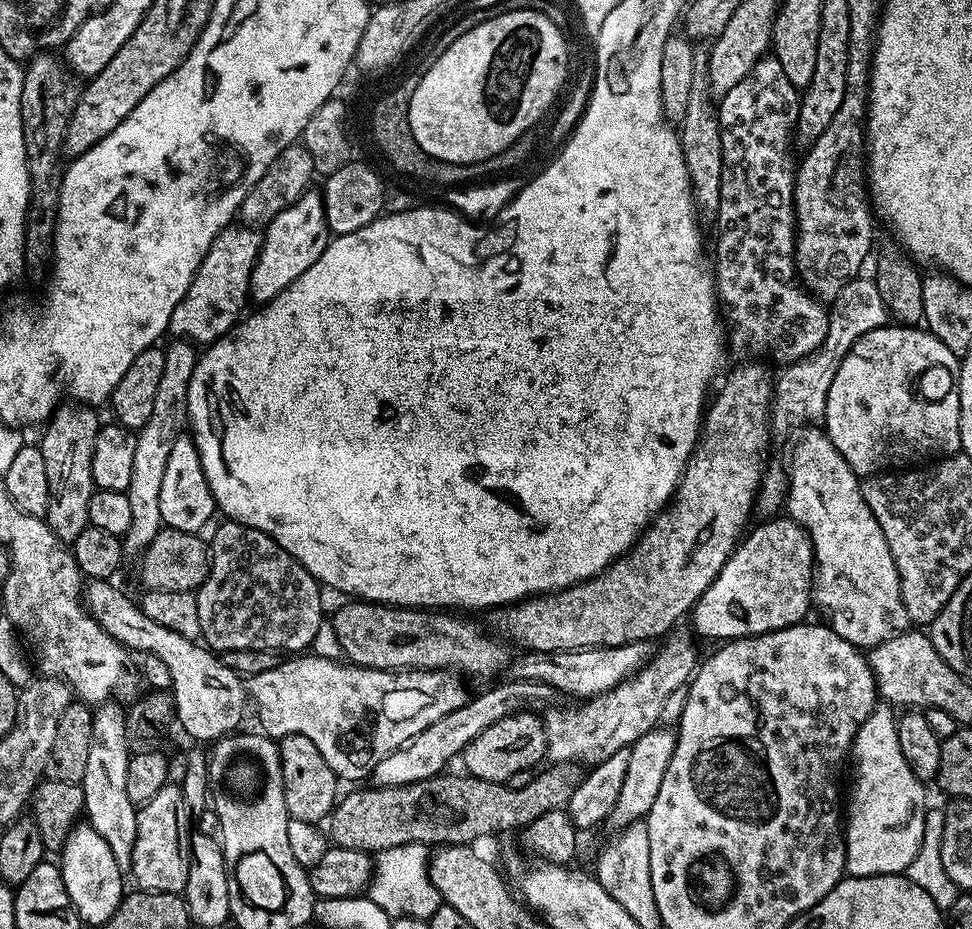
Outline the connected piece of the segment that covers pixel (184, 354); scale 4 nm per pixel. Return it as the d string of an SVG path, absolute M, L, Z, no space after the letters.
M176 338L172 345L164 348L166 366L162 369L162 382L158 382L158 391L154 397L154 414L150 414L146 426L136 432L134 448L134 467L128 497L130 498L130 530L122 537L125 553L139 554L160 533L164 519L160 509L162 486L166 478L166 462L170 462L170 450L174 450L174 442L185 435L188 423L188 395L190 394L190 378L194 378L194 366L198 359L197 345Z

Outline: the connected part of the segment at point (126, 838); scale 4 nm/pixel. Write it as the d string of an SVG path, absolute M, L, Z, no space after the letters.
M105 702L95 709L92 718L92 741L90 755L86 762L84 775L84 816L102 838L106 838L106 846L114 854L114 862L118 862L121 872L128 874L132 870L134 854L134 838L136 837L137 805L130 802L126 795L126 774L128 773L128 731L124 721L126 712L116 702Z

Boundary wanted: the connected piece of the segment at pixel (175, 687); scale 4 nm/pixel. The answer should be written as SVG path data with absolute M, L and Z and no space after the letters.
M182 636L179 637L178 644L180 644L180 660L168 658L166 659L166 666L170 669L170 678L172 679L170 691L172 694L172 701L176 704L176 720L178 724L184 727L186 735L193 736L196 740L215 742L222 736L235 734L241 730L251 730L260 736L270 736L273 738L289 736L290 734L302 734L306 738L310 738L310 742L314 742L314 746L318 746L318 751L322 754L322 758L326 758L326 766L330 766L330 770L334 770L334 774L341 781L367 781L372 775L374 766L378 766L378 762L382 762L382 758L386 758L386 754L398 750L404 744L408 743L408 741L413 740L415 736L422 734L422 730L426 730L426 726L438 722L438 718L446 718L446 714L458 710L470 699L469 693L464 693L463 682L465 683L465 681L461 679L459 675L453 674L448 670L389 670L386 668L362 668L359 664L351 662L327 660L315 654L300 654L295 658L281 659L280 664L274 666L274 670L266 670L262 674L254 674L253 676L242 676L237 674L234 670L230 670L230 666L226 666L223 659L221 659L215 651L205 647L203 643Z

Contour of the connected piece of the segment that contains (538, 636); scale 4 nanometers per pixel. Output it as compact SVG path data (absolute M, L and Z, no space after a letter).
M740 364L724 380L724 385L720 388L720 393L716 397L711 397L707 405L704 419L700 425L700 438L696 442L696 448L692 451L692 456L688 459L688 465L684 467L684 473L680 479L680 485L676 487L676 493L672 499L665 504L664 509L652 519L639 540L632 546L631 552L626 552L619 556L613 564L609 564L604 572L599 572L594 578L584 580L581 584L572 584L564 588L561 592L545 592L535 596L529 596L526 600L521 600L519 604L506 604L503 608L493 608L487 613L488 624L486 628L489 633L495 634L499 639L509 645L525 644L523 647L530 652L561 652L562 650L578 650L579 648L613 648L623 644L633 644L639 640L655 641L655 636L663 637L671 633L676 627L675 624L680 619L687 617L696 606L696 601L700 595L711 586L714 578L722 570L722 566L732 556L732 550L740 542L746 527L744 523L748 520L748 515L753 514L757 507L757 492L760 489L766 461L768 456L768 443L774 440L774 433L770 423L772 418L772 394L774 391L774 372L771 372L764 364Z

